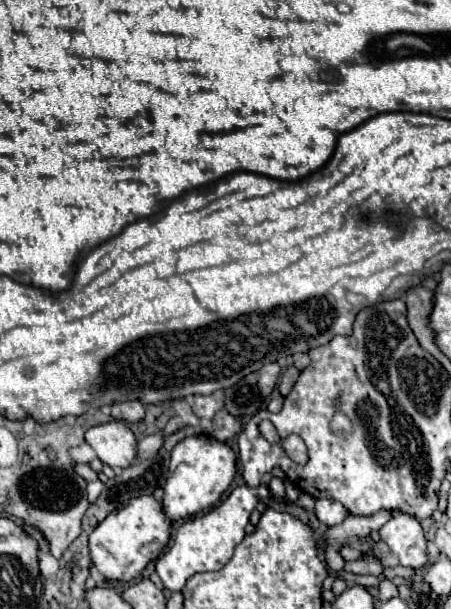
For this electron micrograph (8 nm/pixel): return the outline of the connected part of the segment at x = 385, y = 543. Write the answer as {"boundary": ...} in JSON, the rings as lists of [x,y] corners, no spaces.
{"boundary":[[[398,513],[380,529],[380,543],[374,547],[374,555],[384,567],[404,565],[422,569],[428,563],[426,537],[416,517]]]}

